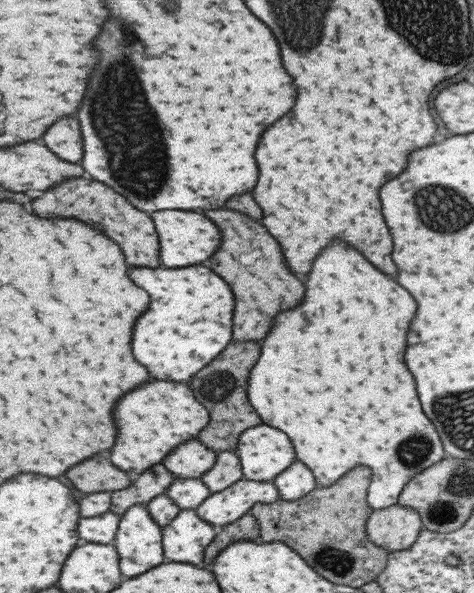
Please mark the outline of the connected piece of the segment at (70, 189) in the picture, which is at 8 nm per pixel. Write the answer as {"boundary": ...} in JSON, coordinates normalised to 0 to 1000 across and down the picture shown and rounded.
{"boundary":[[[169,297],[148,307],[135,307],[127,314],[114,314],[110,320],[93,324],[89,334],[76,334],[68,341],[76,364],[84,368],[160,368],[177,378],[190,378],[194,384],[224,395],[232,405],[241,405],[257,428],[266,432],[266,442],[287,452],[333,452],[338,449],[338,411],[329,398],[327,379],[319,364],[283,354],[283,347],[249,327],[232,314],[207,307],[188,297]]]}

